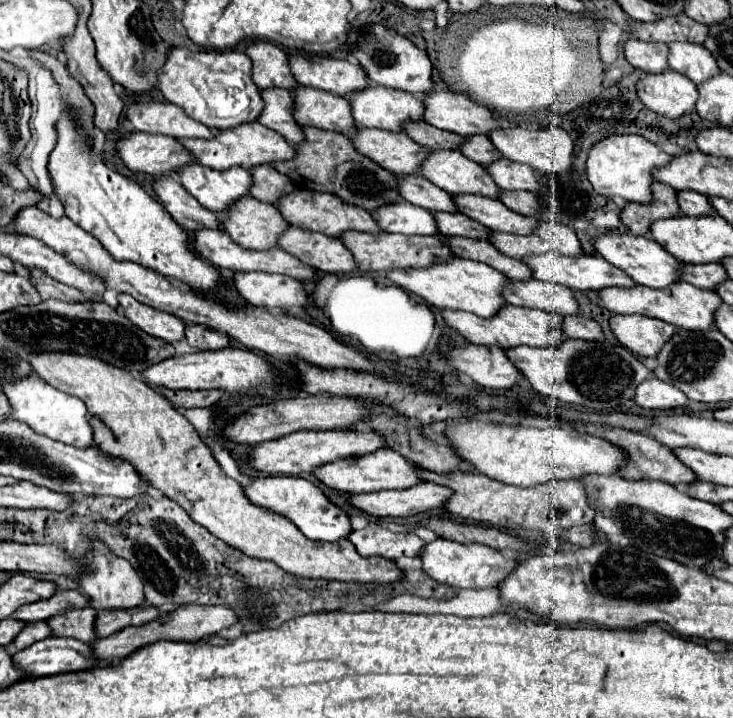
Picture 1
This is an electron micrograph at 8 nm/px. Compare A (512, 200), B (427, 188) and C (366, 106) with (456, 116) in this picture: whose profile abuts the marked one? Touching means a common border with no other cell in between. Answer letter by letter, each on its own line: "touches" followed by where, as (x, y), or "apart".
A: apart
B: apart
C: touches (424, 109)

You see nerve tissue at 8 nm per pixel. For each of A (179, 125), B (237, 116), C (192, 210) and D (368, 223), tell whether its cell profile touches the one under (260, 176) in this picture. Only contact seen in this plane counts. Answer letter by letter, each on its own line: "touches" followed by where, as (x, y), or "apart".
A: apart
B: apart
C: apart
D: touches (285, 195)

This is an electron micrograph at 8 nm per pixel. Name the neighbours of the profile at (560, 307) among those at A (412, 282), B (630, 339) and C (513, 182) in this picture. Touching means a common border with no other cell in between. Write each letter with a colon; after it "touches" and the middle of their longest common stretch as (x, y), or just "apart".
A: touches (502, 292)
B: apart
C: apart

